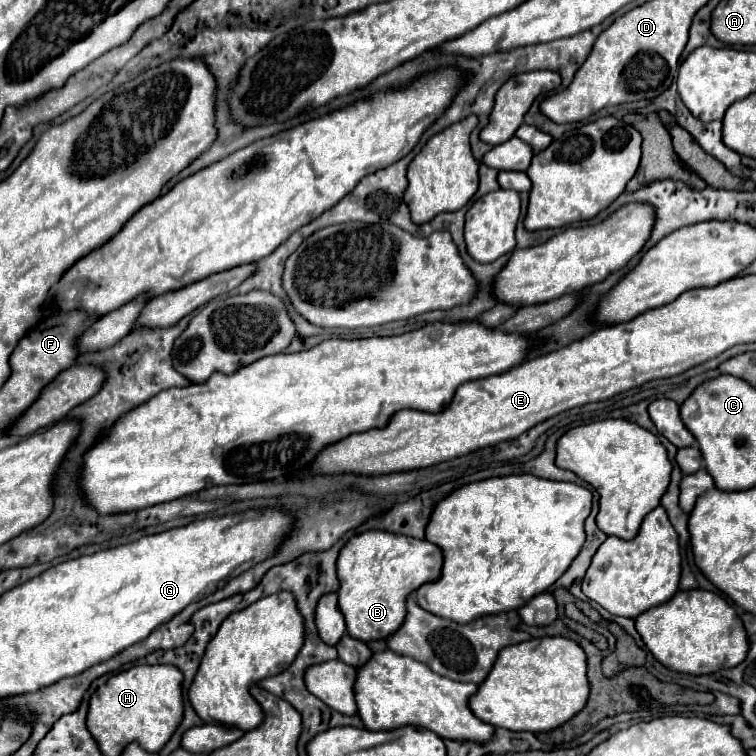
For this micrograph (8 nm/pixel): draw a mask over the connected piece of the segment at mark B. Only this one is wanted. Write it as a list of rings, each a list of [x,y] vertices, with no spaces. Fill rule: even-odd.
[[[366,531],[352,537],[338,557],[338,607],[346,619],[346,633],[358,641],[386,639],[406,619],[406,601],[416,587],[438,581],[442,575],[442,551],[430,541],[386,531]]]

